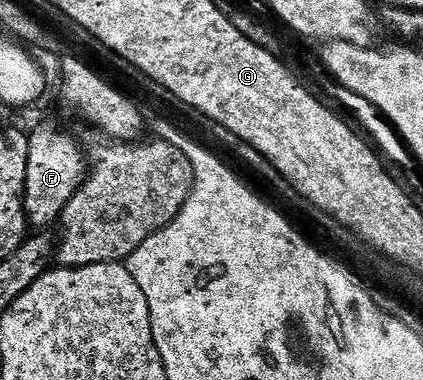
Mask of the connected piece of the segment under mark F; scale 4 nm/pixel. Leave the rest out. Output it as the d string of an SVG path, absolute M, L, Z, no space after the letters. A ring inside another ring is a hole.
M37 127L29 135L25 215L33 229L49 229L61 218L67 201L79 190L87 174L87 155L65 131L57 127Z

